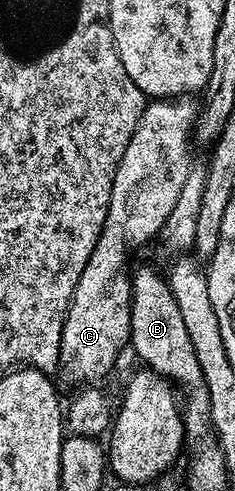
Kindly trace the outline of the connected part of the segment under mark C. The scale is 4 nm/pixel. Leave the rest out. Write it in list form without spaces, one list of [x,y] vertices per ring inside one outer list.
[[[174,97],[172,99],[159,99],[150,102],[145,108],[141,123],[135,129],[135,133],[129,139],[127,149],[123,153],[123,157],[119,165],[117,166],[117,172],[113,178],[113,184],[111,185],[111,201],[109,202],[109,208],[107,209],[107,217],[105,218],[105,224],[101,230],[101,236],[99,241],[95,245],[95,249],[91,253],[91,257],[87,261],[87,265],[83,269],[83,273],[79,277],[79,281],[75,285],[73,290],[73,296],[69,302],[69,309],[65,312],[65,324],[63,325],[63,333],[61,334],[61,362],[59,364],[59,375],[62,375],[69,383],[80,384],[82,381],[101,381],[105,374],[112,369],[117,363],[117,351],[126,350],[129,343],[129,330],[131,329],[131,301],[133,300],[133,281],[131,278],[131,266],[129,267],[129,247],[141,247],[144,243],[149,243],[160,236],[163,225],[167,221],[167,216],[171,214],[172,207],[175,206],[175,201],[179,201],[179,193],[183,193],[183,185],[187,181],[189,176],[189,169],[191,166],[191,160],[189,160],[189,143],[193,139],[193,125],[197,121],[197,115],[199,112],[198,104],[189,97]]]

